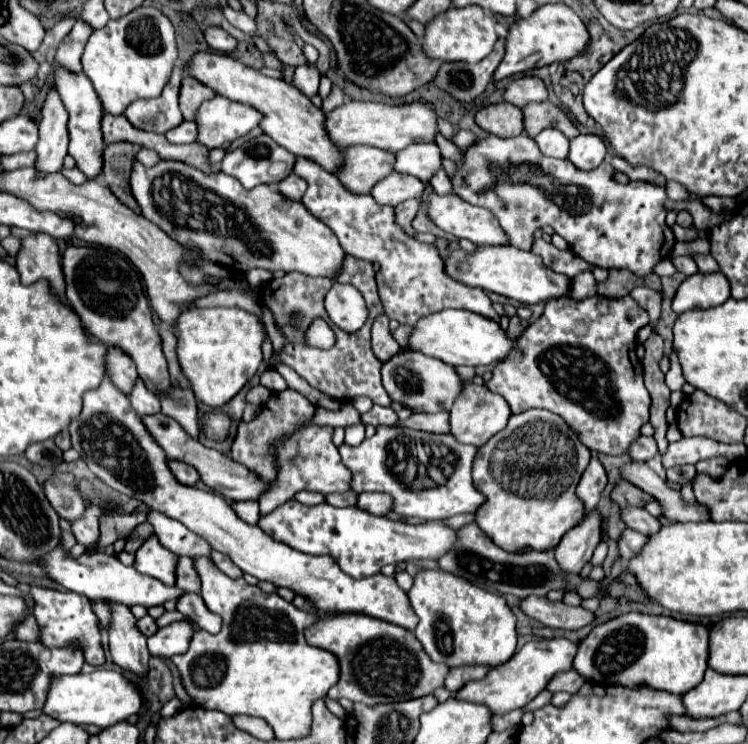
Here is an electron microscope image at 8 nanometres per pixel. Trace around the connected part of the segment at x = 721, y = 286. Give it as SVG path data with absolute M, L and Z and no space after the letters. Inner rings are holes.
M695 273L687 277L675 293L673 311L677 315L691 309L711 309L729 299L729 281L717 273Z

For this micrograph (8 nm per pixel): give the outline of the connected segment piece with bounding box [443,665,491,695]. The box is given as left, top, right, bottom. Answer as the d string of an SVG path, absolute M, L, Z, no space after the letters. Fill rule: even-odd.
M471 665L471 667L457 667L457 669L451 669L447 679L445 679L445 689L451 691L451 695L455 695L465 683L469 681L477 681L477 679L483 679L487 673L489 673L491 667L479 667L479 665Z

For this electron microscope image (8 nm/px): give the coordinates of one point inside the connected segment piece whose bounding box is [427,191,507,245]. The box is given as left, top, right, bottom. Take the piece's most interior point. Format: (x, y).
(448, 212)

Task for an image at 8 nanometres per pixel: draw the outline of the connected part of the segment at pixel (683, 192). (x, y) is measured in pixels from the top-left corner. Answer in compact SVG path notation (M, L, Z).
M667 181L665 191L667 191L669 201L687 201L689 199L689 191L677 181Z

